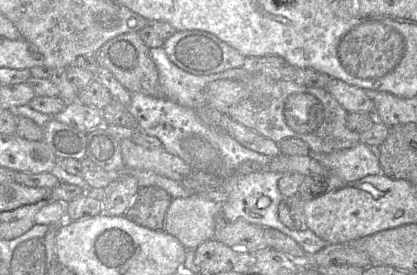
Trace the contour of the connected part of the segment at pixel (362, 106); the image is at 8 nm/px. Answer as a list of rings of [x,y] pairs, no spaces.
[[[332,78],[326,87],[339,104],[348,112],[374,113],[374,103],[362,88]]]

